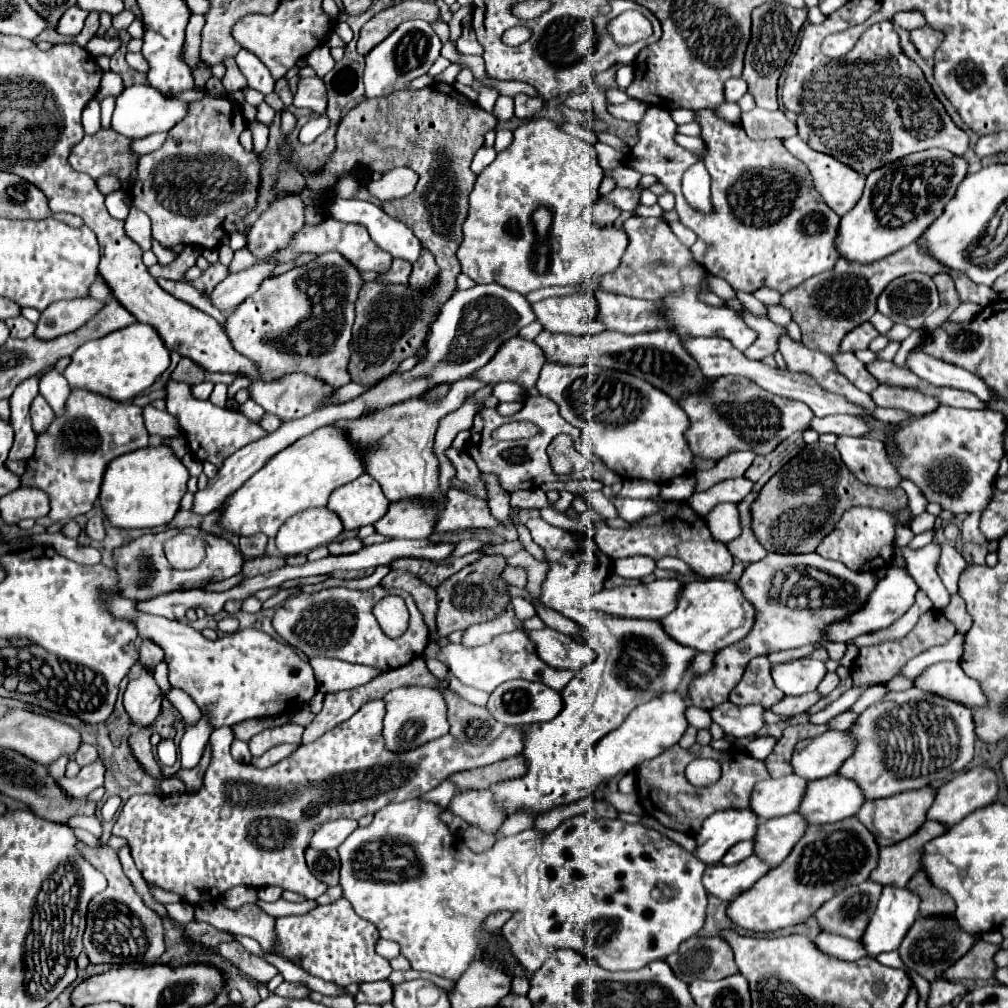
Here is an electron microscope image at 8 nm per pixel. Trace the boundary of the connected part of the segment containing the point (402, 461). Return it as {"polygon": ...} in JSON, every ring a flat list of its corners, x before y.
{"polygon":[[466,378,460,382,454,382,450,386,450,390,446,392,446,396,442,396,436,402,430,400,416,400,416,402,404,402,404,406,392,406,392,410,382,410,380,414,372,414,372,418,360,418,360,422,336,422,336,426,344,428,350,432,350,438,358,444,366,446,366,474,370,474,374,480,380,482,386,498,390,502,400,502,406,498,420,498,424,502,430,502,436,506,436,512,440,514,446,506,446,496,440,490,440,482,438,482,438,474,440,474,440,462,434,454,434,434,438,430,438,424,444,416,448,416,450,412,458,410,466,398,470,398,472,394,476,394,480,388,484,388,486,384,478,378]]}

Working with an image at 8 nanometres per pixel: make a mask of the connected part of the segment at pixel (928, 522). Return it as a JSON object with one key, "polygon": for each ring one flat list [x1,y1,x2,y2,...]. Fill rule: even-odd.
{"polygon":[[924,512,924,514,920,514,920,516,916,516,912,522,910,522,910,530,914,532,914,534,920,534,922,530,930,530,932,526,934,526,934,516,932,514,928,514,928,512]]}

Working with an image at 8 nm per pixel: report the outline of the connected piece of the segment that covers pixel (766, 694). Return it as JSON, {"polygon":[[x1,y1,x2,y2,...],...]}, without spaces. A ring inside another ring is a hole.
{"polygon":[[766,656,754,658,748,664,742,682,730,692,730,702,734,702,734,704,760,704,766,710,772,708,782,698,784,698,784,694,772,682,770,662]]}

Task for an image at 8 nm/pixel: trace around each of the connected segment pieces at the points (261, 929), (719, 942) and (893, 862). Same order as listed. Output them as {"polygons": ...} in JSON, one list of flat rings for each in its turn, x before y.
{"polygons":[[[204,902,196,906,196,920,212,924,222,932,250,936,260,944,264,954,276,954,276,918,268,916,256,904,244,904,238,910,230,910,218,902]],[[696,936,684,942,684,946,666,958,672,972,686,984,696,978,722,980,736,974,732,948,722,938]],[[926,820,922,828,912,834,910,838,880,848,880,862,878,868,870,874,870,880,880,884,894,884,894,886,906,886,908,880,922,870,922,856,924,856,924,844,930,842,936,836,942,836,948,828,942,822]]]}

